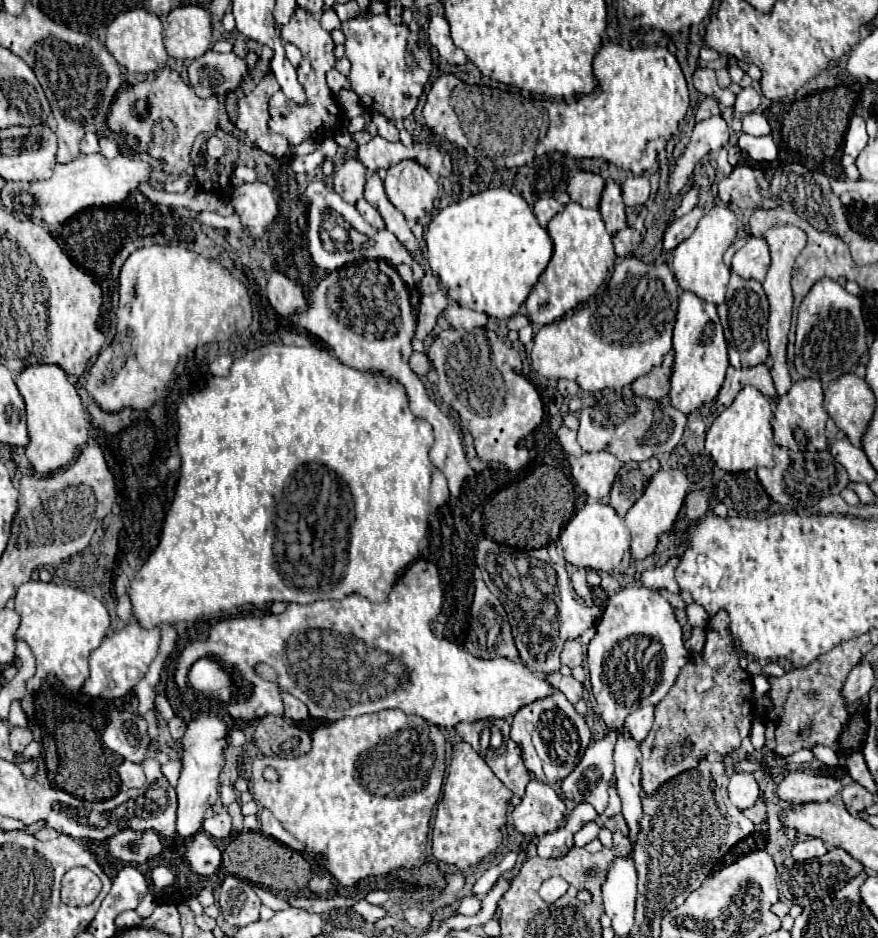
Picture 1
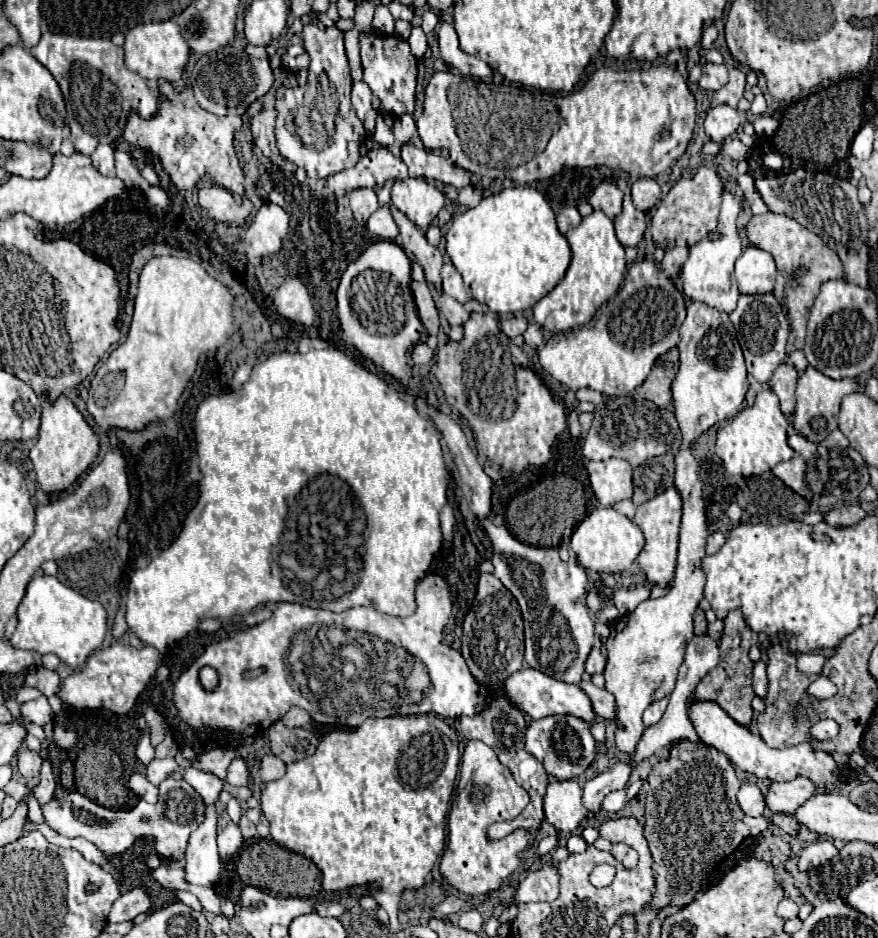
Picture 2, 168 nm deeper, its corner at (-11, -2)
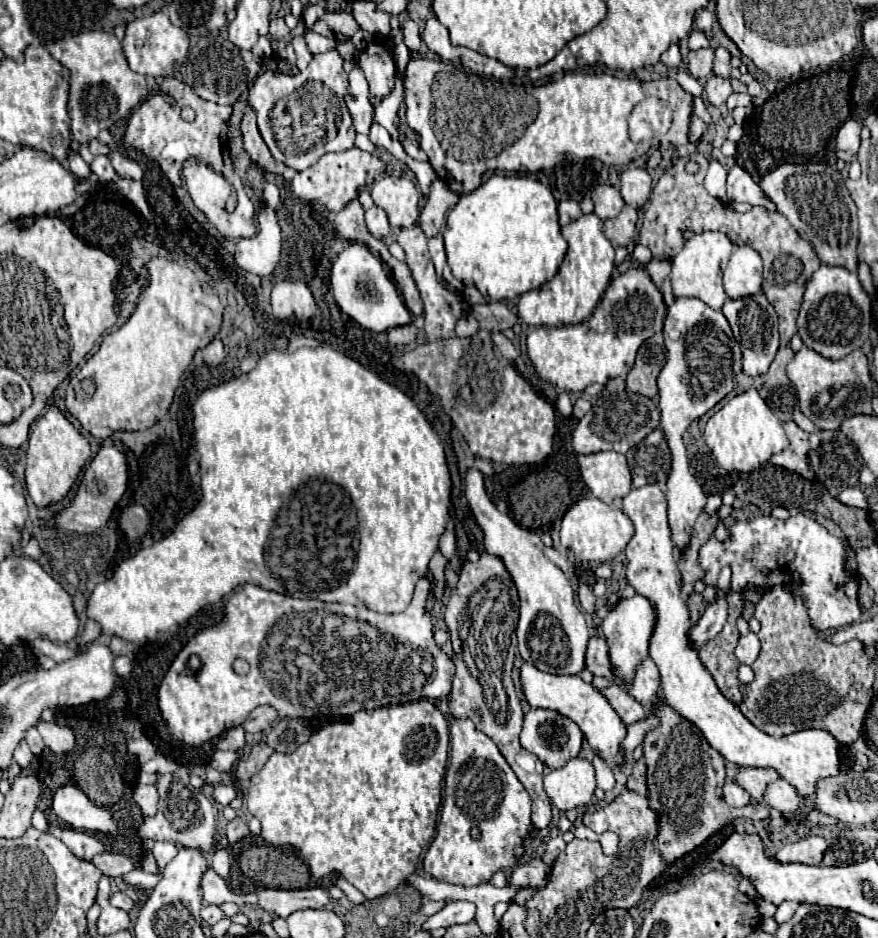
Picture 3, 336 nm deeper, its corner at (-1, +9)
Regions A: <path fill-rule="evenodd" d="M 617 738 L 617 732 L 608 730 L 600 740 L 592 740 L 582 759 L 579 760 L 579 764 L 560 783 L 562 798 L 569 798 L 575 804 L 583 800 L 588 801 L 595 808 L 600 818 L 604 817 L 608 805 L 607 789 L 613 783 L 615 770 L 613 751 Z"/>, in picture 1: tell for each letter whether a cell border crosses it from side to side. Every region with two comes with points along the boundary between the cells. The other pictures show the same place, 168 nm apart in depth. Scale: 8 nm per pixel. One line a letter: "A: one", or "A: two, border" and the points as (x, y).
A: one

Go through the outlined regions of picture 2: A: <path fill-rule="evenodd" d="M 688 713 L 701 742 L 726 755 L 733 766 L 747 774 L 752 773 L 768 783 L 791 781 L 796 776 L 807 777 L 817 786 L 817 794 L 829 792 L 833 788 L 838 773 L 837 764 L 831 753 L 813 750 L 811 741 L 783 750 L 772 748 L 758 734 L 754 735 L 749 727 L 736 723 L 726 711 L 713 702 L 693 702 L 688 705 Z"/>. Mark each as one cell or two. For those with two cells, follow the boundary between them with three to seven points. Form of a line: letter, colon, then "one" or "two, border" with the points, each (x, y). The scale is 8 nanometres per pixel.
A: one

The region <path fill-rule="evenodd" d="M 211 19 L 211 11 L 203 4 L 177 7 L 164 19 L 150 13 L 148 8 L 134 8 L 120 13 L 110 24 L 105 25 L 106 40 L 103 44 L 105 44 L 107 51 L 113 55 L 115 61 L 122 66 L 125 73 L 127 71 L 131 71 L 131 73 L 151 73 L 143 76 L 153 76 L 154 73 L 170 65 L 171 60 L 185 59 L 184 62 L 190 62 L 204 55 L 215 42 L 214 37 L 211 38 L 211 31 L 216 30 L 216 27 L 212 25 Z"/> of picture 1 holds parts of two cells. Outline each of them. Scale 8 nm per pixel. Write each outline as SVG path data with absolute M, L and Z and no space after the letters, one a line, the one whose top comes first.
M203 4L177 7L163 19L164 44L171 60L190 62L212 47L211 31L216 27L211 19L211 11Z
M134 8L130 11L122 12L117 15L110 24L105 25L104 28L106 30L106 40L103 44L105 44L107 51L113 55L115 61L122 66L125 73L127 73L127 71L131 71L131 73L151 73L150 75L143 76L153 76L154 73L170 65L171 58L164 44L163 19L150 13L148 8Z

